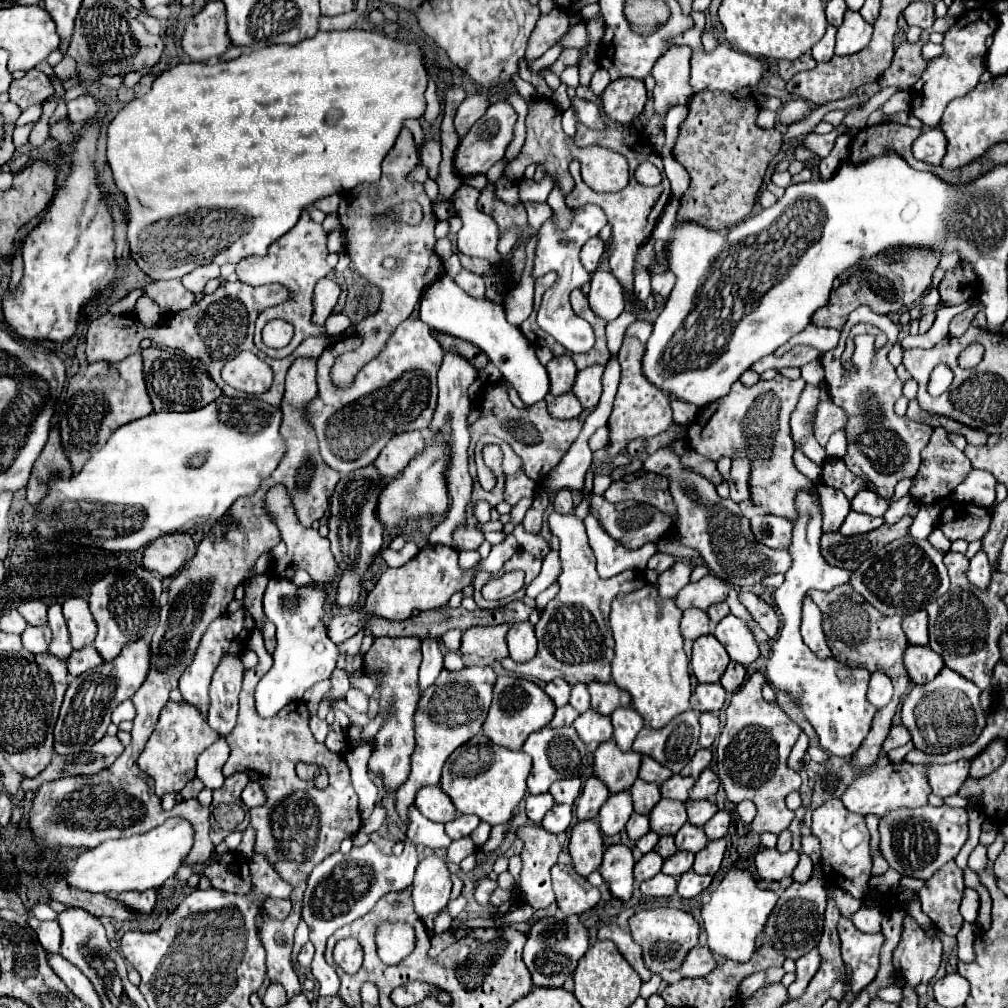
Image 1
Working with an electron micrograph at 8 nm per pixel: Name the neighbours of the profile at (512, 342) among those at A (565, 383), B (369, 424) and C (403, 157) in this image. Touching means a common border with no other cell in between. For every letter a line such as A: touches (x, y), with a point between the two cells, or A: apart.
A: touches (548, 378)
B: touches (424, 323)
C: touches (425, 289)

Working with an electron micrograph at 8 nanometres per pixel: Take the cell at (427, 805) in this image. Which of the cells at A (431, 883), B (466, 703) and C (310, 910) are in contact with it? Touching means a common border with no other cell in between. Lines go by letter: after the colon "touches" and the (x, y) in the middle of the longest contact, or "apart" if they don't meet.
A: apart
B: touches (423, 786)
C: touches (426, 816)

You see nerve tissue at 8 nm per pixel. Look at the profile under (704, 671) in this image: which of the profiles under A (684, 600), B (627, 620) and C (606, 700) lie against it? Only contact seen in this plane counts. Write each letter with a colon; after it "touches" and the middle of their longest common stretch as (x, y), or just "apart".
A: apart
B: touches (689, 665)
C: apart

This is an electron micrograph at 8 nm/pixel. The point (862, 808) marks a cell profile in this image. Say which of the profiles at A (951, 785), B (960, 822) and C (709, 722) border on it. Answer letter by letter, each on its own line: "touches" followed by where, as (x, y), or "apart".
A: touches (927, 778)
B: touches (902, 807)
C: apart

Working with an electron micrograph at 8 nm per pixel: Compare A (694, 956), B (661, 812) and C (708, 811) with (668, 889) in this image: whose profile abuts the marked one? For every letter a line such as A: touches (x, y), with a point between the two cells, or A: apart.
A: apart
B: apart
C: apart

